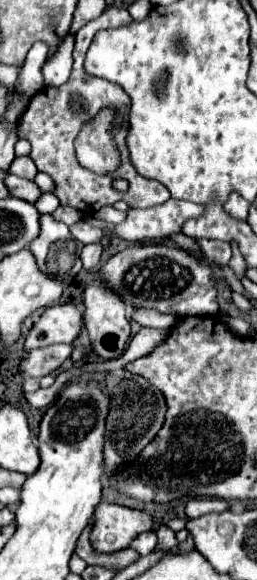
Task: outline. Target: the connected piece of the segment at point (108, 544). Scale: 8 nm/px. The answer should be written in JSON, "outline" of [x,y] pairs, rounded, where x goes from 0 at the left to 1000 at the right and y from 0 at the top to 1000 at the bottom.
{"outline":[[[389,866],[358,893],[350,938],[374,952],[451,952],[498,945],[498,938],[545,917],[584,914],[584,907],[591,890],[568,883]]]}

